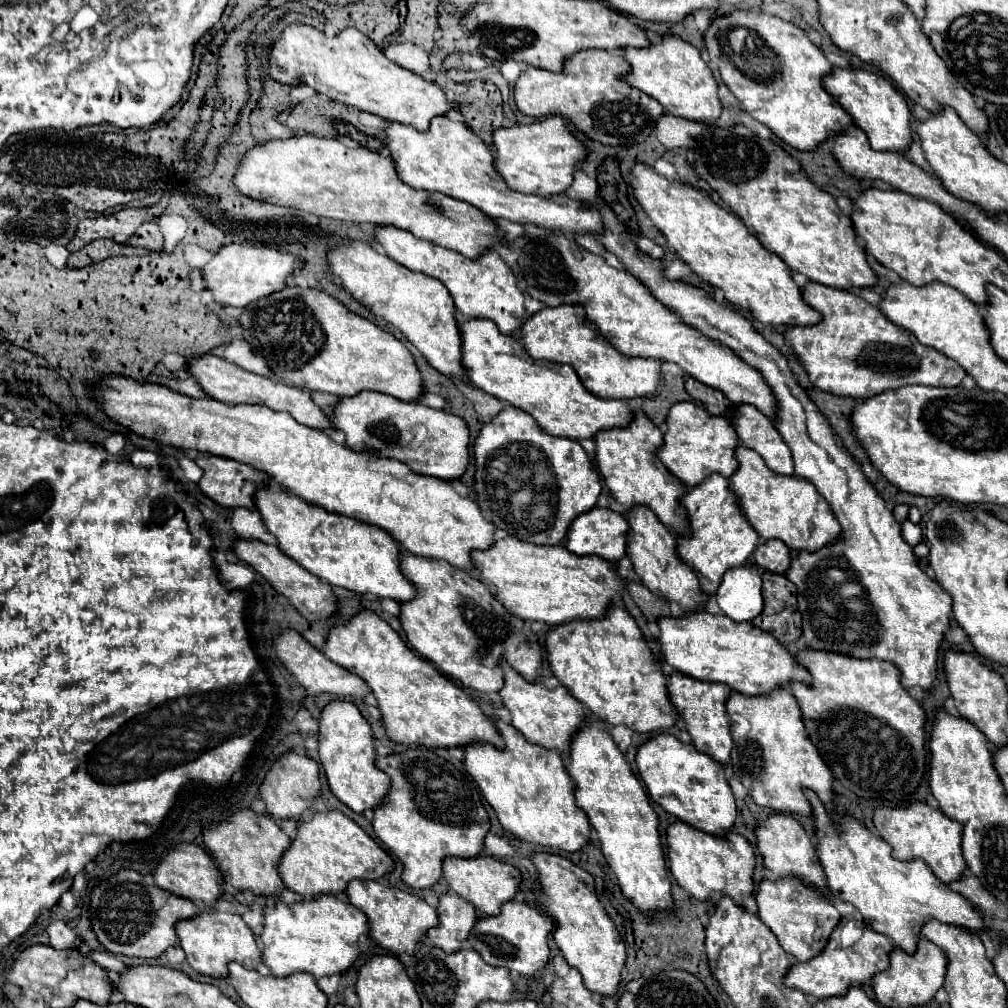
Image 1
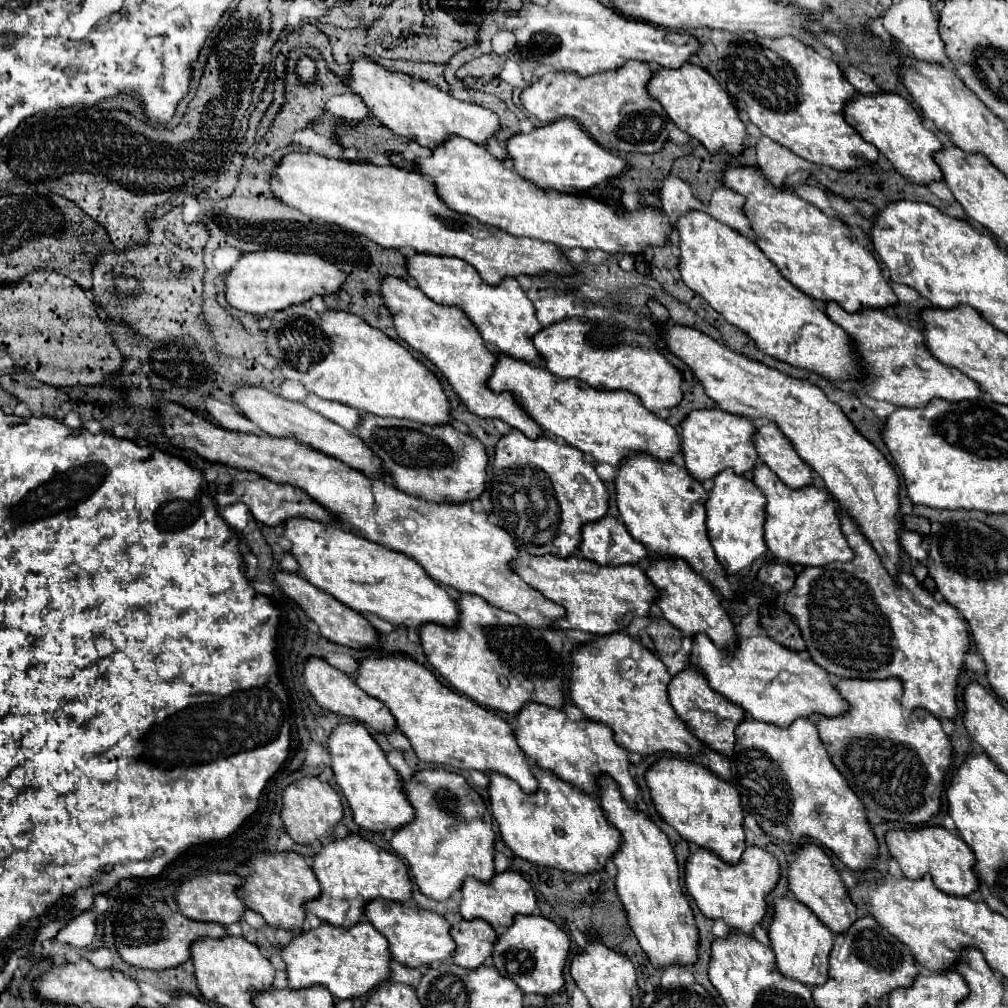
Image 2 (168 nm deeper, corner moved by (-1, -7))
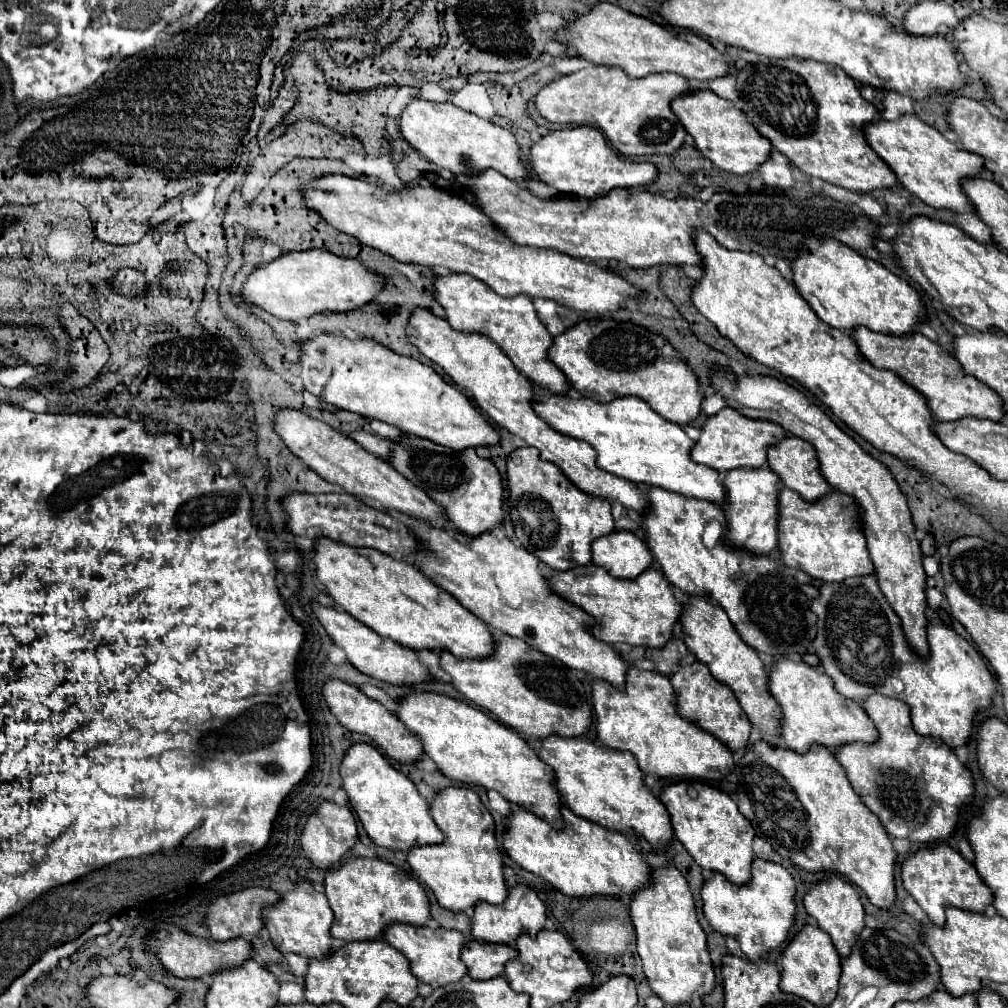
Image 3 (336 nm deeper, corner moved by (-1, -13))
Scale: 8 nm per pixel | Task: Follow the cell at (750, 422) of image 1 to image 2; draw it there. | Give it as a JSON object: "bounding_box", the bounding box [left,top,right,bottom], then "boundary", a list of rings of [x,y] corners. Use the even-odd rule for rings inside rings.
{"bounding_box":[754,423,812,489],"boundary":[[[774,423],[758,427],[754,445],[762,463],[768,465],[790,489],[802,489],[812,483],[812,467],[796,453],[792,443]]]}

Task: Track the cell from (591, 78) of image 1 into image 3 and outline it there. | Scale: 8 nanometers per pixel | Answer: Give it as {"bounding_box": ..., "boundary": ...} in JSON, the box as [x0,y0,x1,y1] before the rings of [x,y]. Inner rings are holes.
{"bounding_box":[534,67,690,157],"boundary":[[[586,67],[542,87],[534,97],[534,107],[550,123],[590,125],[598,129],[624,157],[670,155],[686,137],[686,129],[670,109],[670,99],[690,91],[686,79],[674,73],[650,73],[640,79],[630,79],[620,69]]]}

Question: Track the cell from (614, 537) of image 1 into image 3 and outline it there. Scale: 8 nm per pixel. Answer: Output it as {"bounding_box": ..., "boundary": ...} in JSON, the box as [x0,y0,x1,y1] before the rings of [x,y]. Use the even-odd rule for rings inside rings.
{"bounding_box":[592,531,652,579],"boundary":[[[612,531],[610,535],[600,537],[592,543],[592,563],[604,567],[612,577],[634,579],[652,565],[652,555],[644,545],[644,541],[638,539],[632,531]]]}

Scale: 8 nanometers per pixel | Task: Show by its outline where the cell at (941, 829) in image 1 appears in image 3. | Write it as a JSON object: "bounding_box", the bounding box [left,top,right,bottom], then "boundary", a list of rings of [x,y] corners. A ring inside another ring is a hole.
{"bounding_box":[902,843,992,925],"boundary":[[[944,843],[936,847],[924,847],[908,855],[908,859],[902,863],[902,885],[914,897],[914,901],[926,911],[928,919],[936,925],[944,923],[946,905],[982,913],[992,903],[992,891],[990,887],[986,887],[974,865]]]}

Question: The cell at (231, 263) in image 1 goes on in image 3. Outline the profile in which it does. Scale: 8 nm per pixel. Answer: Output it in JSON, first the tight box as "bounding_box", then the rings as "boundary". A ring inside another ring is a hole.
{"bounding_box":[242,249,382,321],"boundary":[[[322,249],[284,253],[260,265],[242,287],[242,303],[258,307],[278,319],[296,321],[322,311],[350,311],[374,299],[382,287],[382,277],[372,275],[356,259],[342,259]]]}

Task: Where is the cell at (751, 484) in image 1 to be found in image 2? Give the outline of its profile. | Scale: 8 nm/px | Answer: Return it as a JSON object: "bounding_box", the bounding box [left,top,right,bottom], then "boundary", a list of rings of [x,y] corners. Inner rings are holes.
{"bounding_box":[752,465,854,567],"boundary":[[[766,465],[752,471],[752,481],[762,489],[764,497],[768,499],[764,531],[768,551],[776,559],[788,565],[822,567],[832,561],[846,563],[854,557],[854,551],[850,549],[840,529],[840,519],[836,515],[838,505],[826,489],[816,485],[808,485],[804,489],[790,489]]]}

